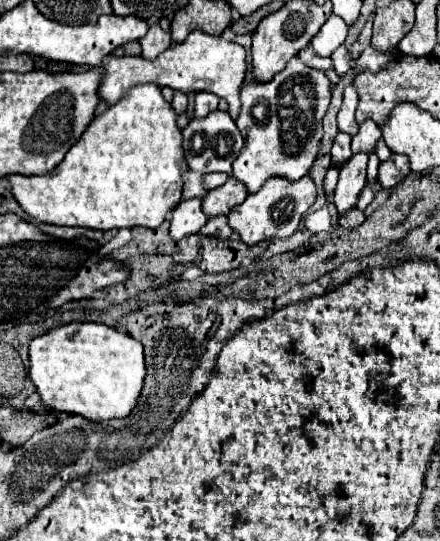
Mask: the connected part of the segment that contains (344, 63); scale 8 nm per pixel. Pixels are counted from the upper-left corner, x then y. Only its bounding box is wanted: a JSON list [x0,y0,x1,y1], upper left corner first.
[330,46,352,76]

